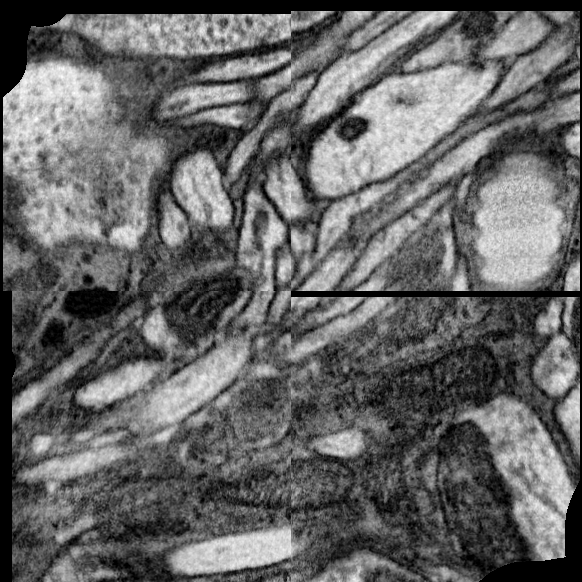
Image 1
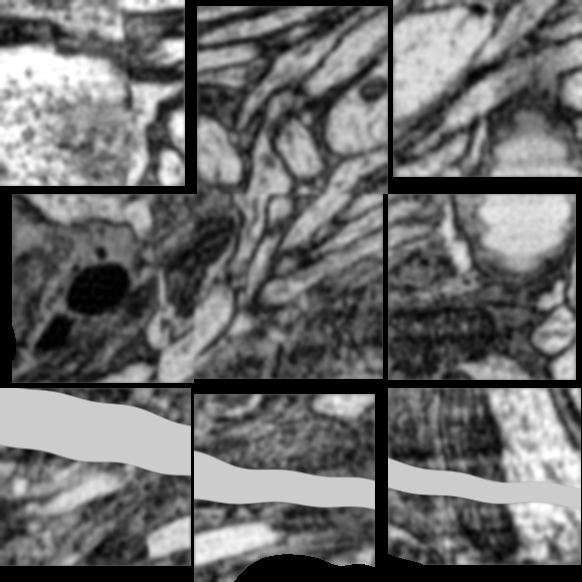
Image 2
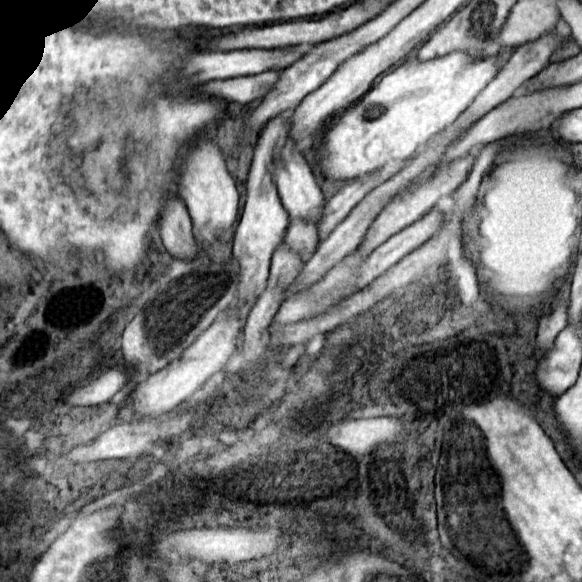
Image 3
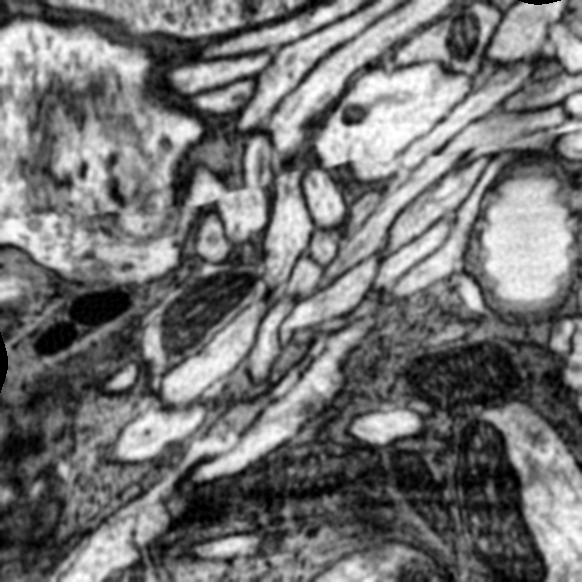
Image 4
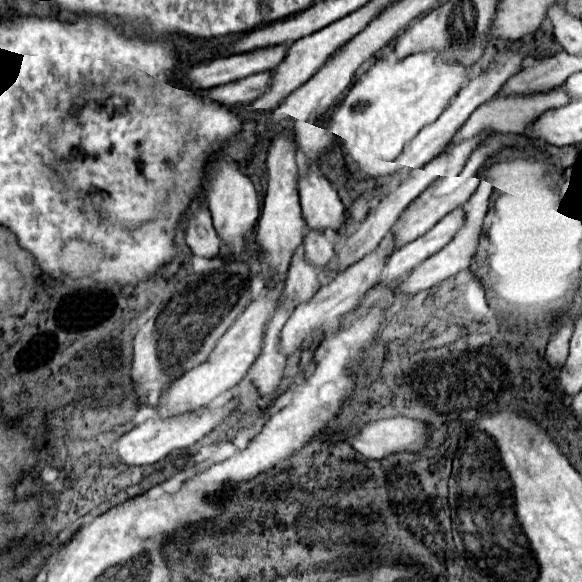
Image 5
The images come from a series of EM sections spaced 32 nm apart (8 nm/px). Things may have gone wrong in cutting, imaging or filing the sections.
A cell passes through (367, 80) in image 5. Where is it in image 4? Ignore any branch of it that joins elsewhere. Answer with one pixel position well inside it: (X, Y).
(377, 120)

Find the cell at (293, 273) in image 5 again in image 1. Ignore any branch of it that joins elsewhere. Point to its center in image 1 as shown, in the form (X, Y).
(289, 264)

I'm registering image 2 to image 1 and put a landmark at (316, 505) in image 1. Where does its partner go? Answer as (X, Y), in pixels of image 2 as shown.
(315, 466)

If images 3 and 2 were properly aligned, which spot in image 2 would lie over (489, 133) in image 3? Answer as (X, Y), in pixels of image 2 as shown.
(488, 98)

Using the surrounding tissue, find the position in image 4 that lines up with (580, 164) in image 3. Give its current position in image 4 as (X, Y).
(578, 181)

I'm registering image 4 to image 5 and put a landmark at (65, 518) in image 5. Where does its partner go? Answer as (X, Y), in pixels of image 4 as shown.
(75, 522)

